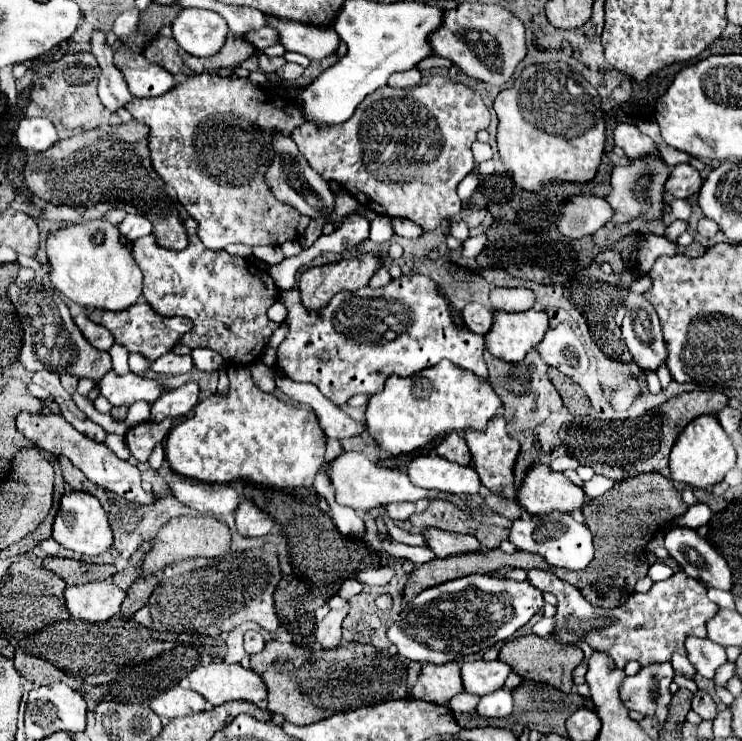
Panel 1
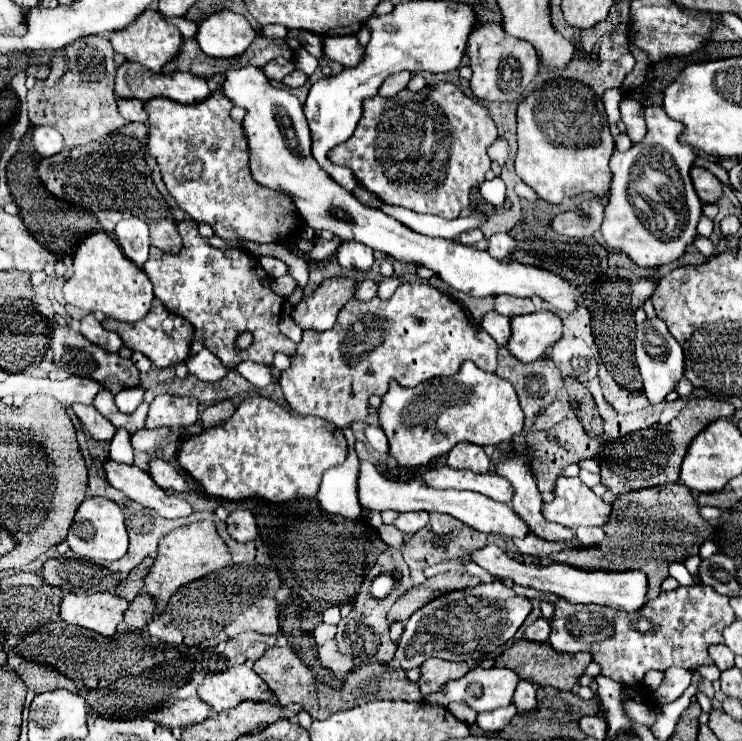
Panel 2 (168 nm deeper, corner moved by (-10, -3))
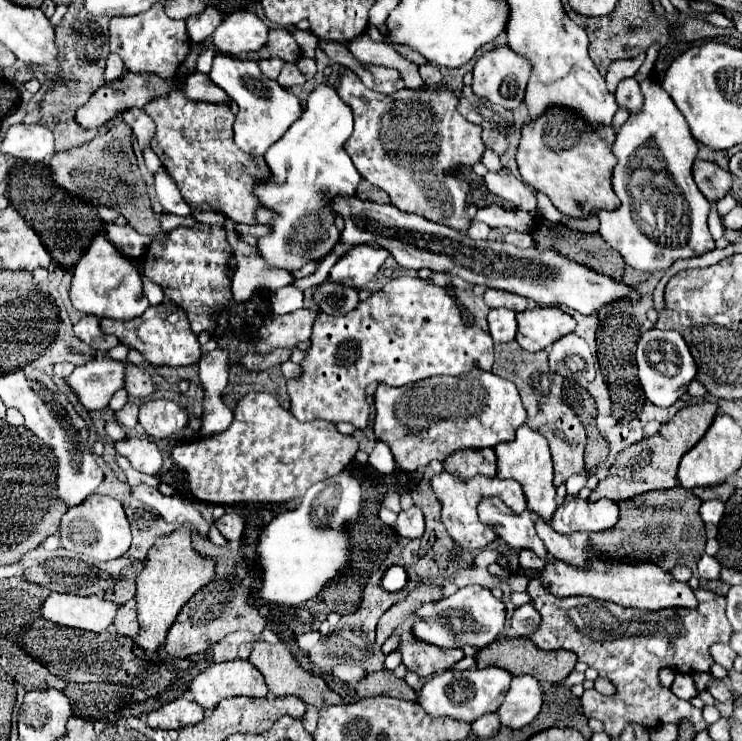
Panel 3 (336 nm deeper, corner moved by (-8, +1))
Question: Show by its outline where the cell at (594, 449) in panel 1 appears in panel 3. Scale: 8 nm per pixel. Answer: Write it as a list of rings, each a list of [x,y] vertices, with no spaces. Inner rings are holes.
[[[711,402],[681,408],[669,422],[665,422],[661,426],[661,430],[655,436],[625,448],[621,458],[617,460],[617,464],[613,464],[609,468],[607,478],[603,478],[597,484],[597,488],[591,492],[589,500],[597,502],[601,498],[609,498],[613,502],[621,502],[621,500],[629,500],[633,496],[639,496],[639,494],[645,494],[651,490],[675,488],[679,460],[683,458],[685,452],[689,452],[703,438],[703,434],[711,426],[711,420],[715,418],[715,410],[717,410],[717,406]]]

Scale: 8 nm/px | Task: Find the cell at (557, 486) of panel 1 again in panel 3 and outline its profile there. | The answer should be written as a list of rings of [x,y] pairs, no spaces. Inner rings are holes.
[[[567,496],[565,502],[555,510],[551,528],[561,532],[561,534],[571,534],[571,532],[601,532],[609,530],[617,524],[619,520],[619,508],[611,500],[599,500],[597,504],[589,504],[589,500],[581,500],[577,496]]]

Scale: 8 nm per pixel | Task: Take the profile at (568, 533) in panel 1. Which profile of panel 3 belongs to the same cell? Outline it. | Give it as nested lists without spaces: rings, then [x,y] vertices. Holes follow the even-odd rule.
[[[521,550],[521,554],[519,554],[519,566],[521,566],[521,570],[541,572],[541,568],[543,568],[545,564],[541,564],[541,560],[537,560],[537,556],[533,556],[533,552]]]

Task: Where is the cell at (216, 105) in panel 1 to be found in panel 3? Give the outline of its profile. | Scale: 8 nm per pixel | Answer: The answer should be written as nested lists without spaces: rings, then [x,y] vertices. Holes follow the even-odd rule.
[[[175,86],[167,96],[159,96],[145,104],[143,110],[157,126],[153,150],[161,166],[177,182],[183,200],[201,210],[219,210],[233,222],[255,224],[253,214],[261,204],[253,196],[253,188],[269,170],[263,158],[245,154],[237,148],[233,140],[235,116],[229,106],[189,100],[181,86]]]

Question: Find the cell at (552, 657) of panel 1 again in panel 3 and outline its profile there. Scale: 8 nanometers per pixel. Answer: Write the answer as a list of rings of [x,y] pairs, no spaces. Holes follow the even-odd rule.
[[[501,638],[501,640],[495,640],[493,644],[481,648],[477,654],[477,668],[497,666],[497,668],[505,668],[513,676],[533,674],[539,682],[551,682],[551,684],[561,682],[573,670],[575,662],[577,662],[577,656],[573,656],[571,652],[565,652],[565,650],[545,652],[545,650],[539,650],[537,646],[533,646],[533,642],[529,638]]]

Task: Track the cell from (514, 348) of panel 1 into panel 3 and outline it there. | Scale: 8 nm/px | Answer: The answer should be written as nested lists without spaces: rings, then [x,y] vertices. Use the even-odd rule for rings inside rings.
[[[557,306],[533,308],[517,314],[517,342],[527,352],[539,352],[575,330],[575,320]]]

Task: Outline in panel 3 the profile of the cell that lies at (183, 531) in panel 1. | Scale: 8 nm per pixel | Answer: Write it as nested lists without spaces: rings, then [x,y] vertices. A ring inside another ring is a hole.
[[[181,526],[175,532],[161,536],[147,554],[145,568],[137,576],[137,620],[139,634],[135,636],[135,644],[143,648],[147,654],[157,654],[167,638],[167,630],[173,626],[179,610],[203,588],[211,582],[215,572],[215,562],[211,558],[203,558],[191,548],[189,526]]]

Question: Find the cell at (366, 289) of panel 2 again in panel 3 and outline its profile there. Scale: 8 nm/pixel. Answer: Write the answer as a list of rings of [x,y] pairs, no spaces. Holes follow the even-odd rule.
[[[327,280],[313,292],[313,300],[317,302],[319,310],[325,314],[347,314],[359,304],[359,292],[355,288],[345,288]]]

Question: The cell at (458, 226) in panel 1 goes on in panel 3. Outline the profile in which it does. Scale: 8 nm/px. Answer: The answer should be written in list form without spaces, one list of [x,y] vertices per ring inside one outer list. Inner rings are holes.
[[[473,222],[467,234],[469,234],[471,238],[475,238],[475,240],[487,240],[489,232],[491,232],[491,228],[489,228],[485,222]]]

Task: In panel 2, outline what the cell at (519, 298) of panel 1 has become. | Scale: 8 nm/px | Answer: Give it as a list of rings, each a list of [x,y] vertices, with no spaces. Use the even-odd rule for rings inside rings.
[[[501,294],[501,296],[495,296],[495,310],[507,318],[513,318],[513,316],[535,312],[535,304],[529,298]]]

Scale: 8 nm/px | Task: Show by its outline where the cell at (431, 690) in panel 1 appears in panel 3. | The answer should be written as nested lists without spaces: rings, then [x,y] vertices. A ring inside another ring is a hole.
[[[403,628],[399,632],[399,652],[407,670],[419,676],[445,672],[449,664],[455,664],[463,658],[461,648],[439,648],[435,644],[417,640],[411,628]]]

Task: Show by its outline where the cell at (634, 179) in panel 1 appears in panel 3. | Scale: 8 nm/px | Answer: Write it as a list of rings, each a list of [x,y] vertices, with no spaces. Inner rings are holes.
[[[647,78],[641,82],[641,90],[645,96],[641,110],[627,118],[613,144],[613,154],[619,160],[613,170],[613,188],[621,206],[597,216],[601,222],[599,234],[621,252],[625,264],[653,274],[669,268],[679,258],[703,256],[715,248],[715,240],[707,228],[711,204],[701,196],[691,176],[697,142],[685,118],[657,82]]]

